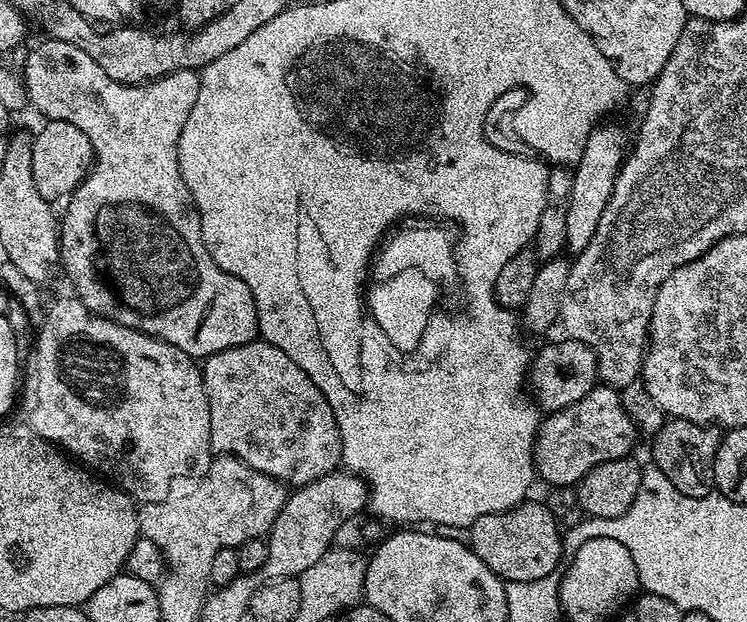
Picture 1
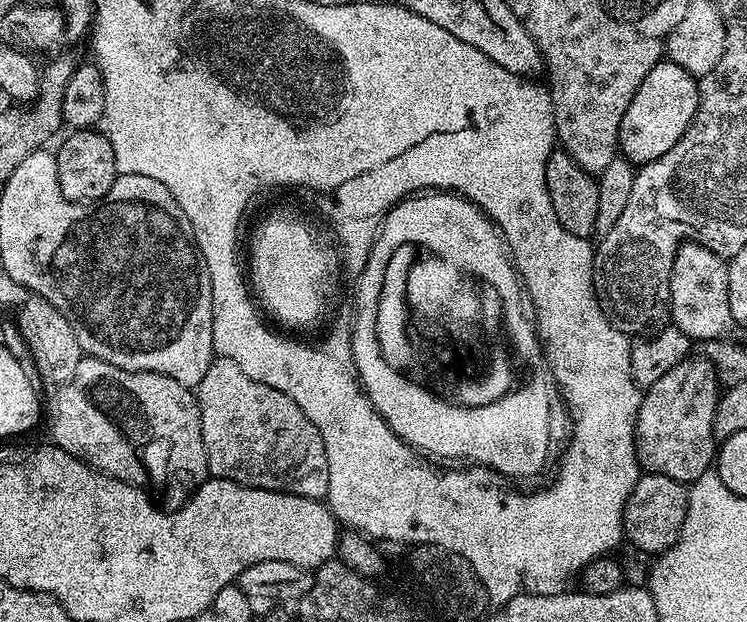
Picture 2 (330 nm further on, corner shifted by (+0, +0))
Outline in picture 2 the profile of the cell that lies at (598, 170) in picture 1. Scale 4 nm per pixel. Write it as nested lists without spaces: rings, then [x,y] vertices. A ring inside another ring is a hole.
[[[664,58],[655,64],[642,78],[642,86],[630,98],[630,106],[626,106],[626,114],[622,114],[620,123],[619,151],[623,159],[632,161],[633,165],[643,166],[654,162],[654,158],[662,158],[682,134],[690,126],[700,101],[700,85],[697,77],[691,76],[682,66]]]

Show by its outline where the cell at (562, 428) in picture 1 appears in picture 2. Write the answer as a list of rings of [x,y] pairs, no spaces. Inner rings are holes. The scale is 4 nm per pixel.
[[[703,358],[684,360],[674,370],[662,374],[643,393],[636,419],[636,457],[645,473],[662,474],[681,482],[695,482],[713,467],[718,451],[718,437],[714,430],[716,407],[722,395],[722,385],[716,376],[714,366]]]

